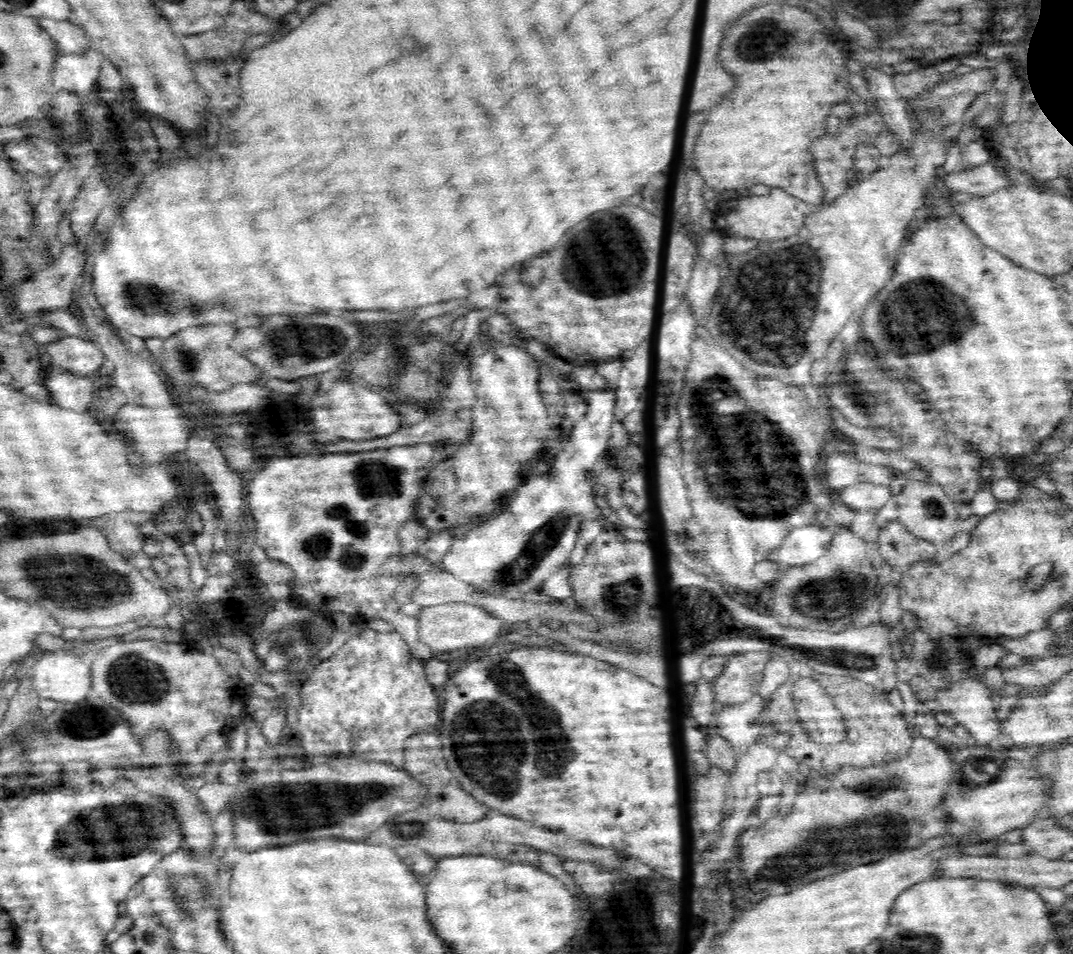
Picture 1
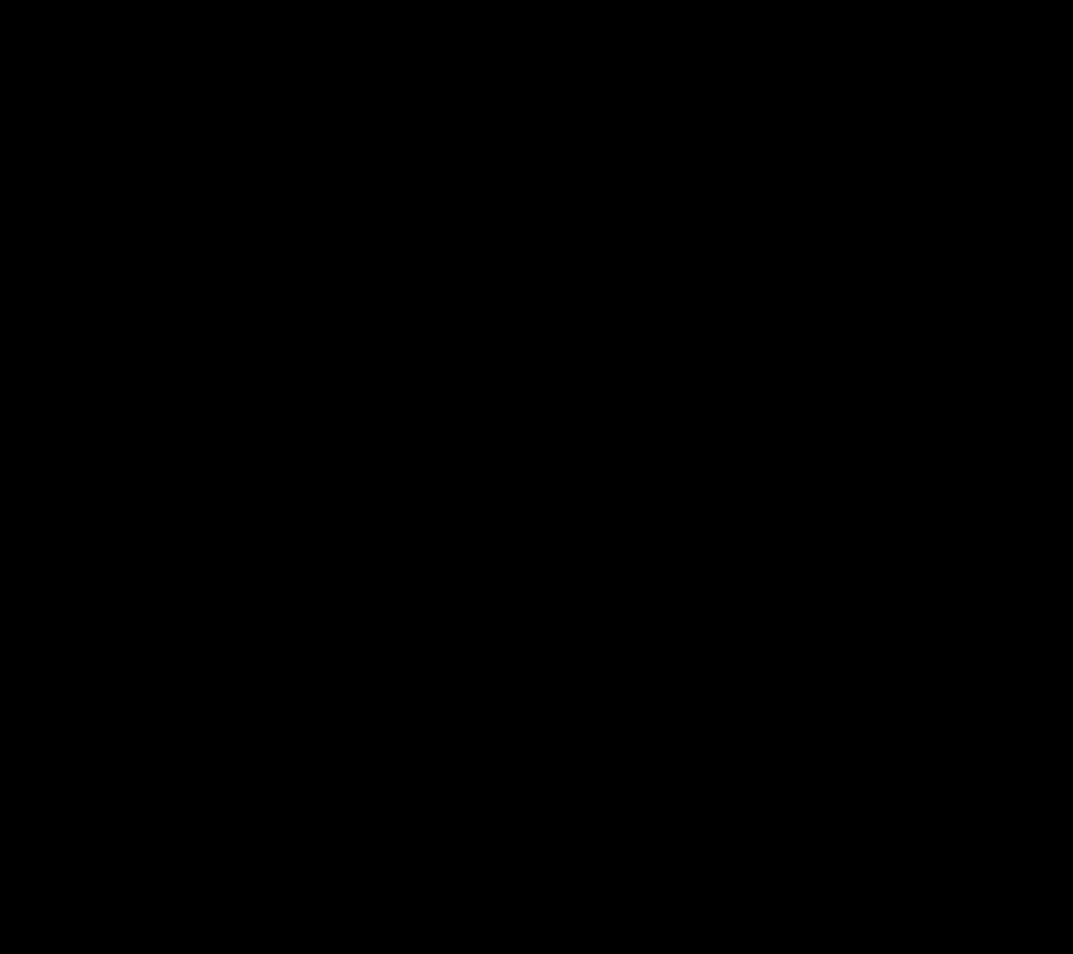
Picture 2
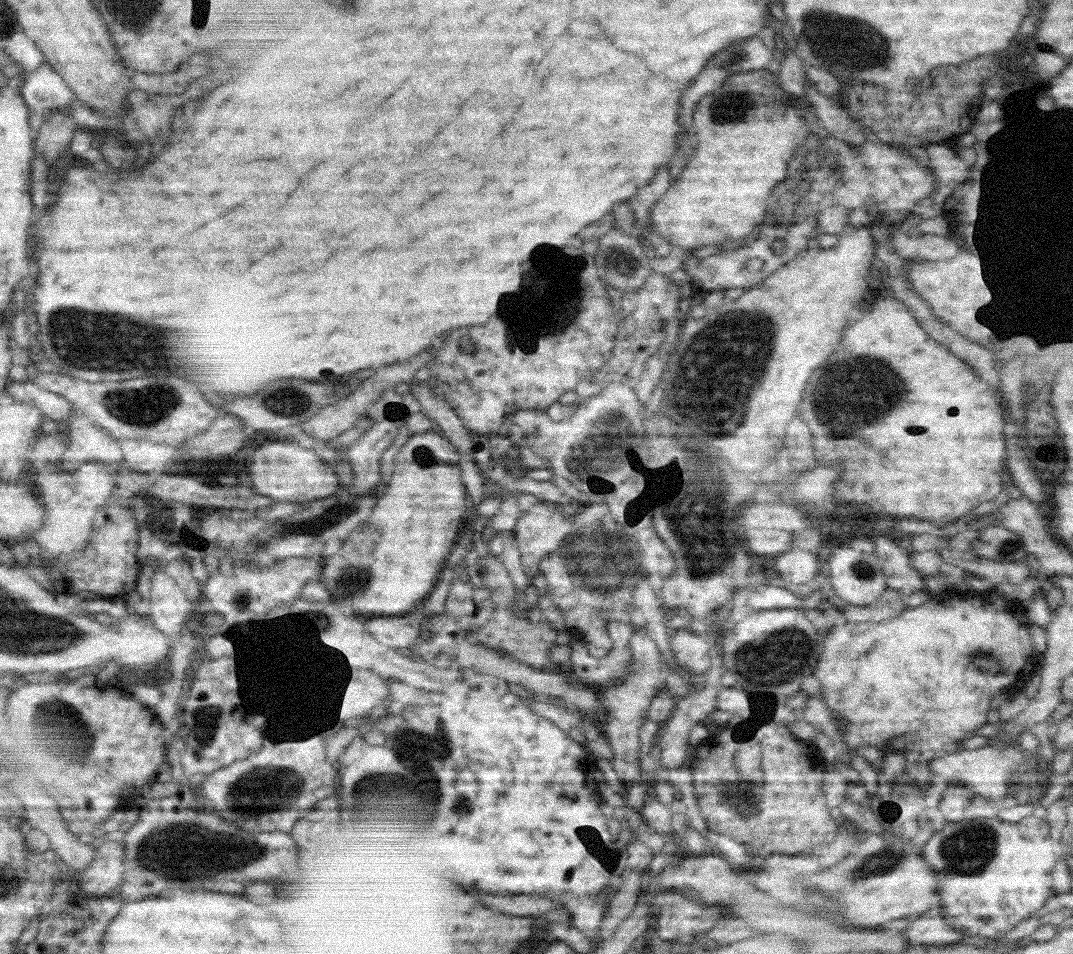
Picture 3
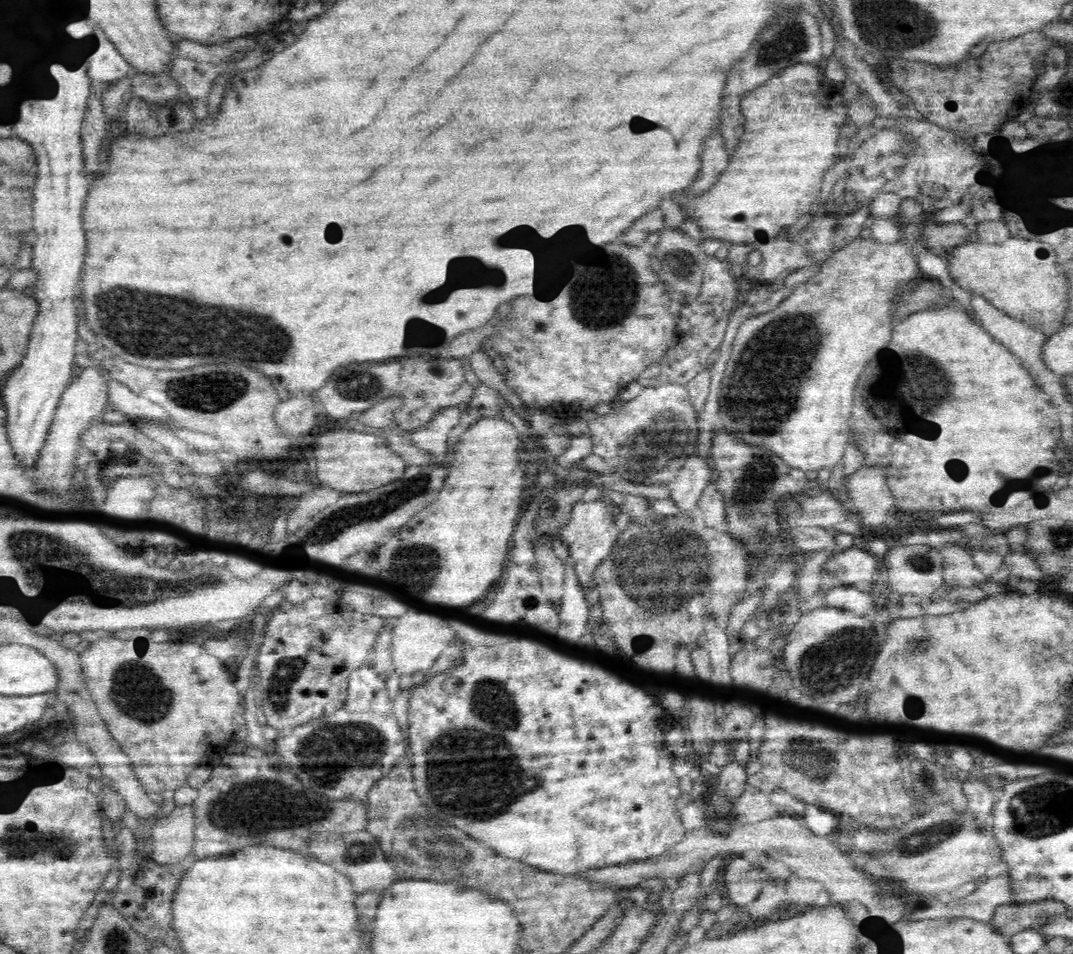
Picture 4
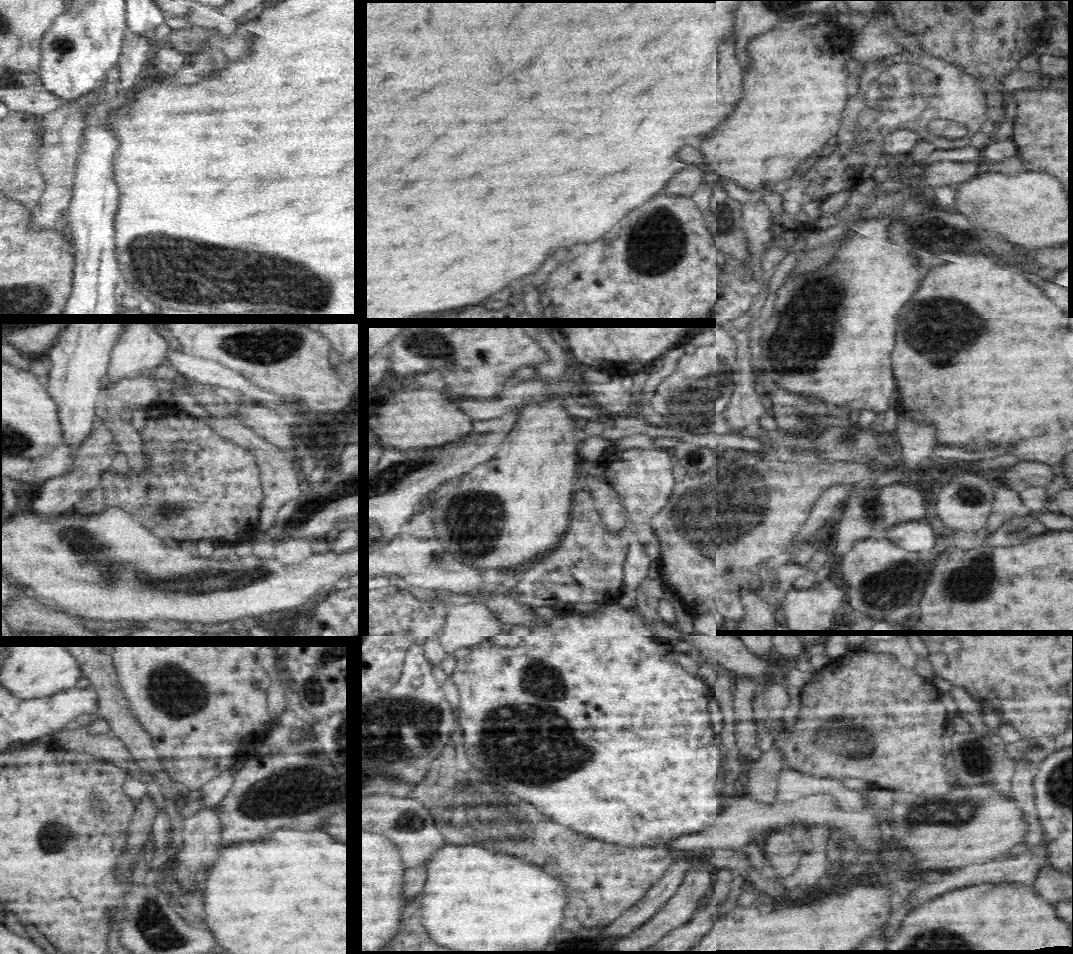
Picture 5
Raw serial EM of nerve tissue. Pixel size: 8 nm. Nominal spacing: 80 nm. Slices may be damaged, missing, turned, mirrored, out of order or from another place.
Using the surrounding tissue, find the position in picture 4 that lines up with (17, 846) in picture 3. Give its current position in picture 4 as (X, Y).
(96, 806)

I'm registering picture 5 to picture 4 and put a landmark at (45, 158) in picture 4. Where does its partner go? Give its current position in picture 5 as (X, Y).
(83, 116)

